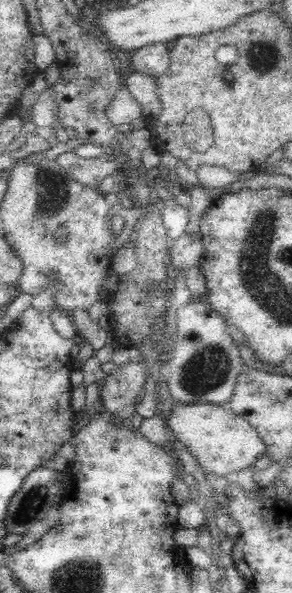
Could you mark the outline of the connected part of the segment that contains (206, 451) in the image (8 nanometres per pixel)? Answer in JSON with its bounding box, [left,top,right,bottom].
[166,402,266,478]

